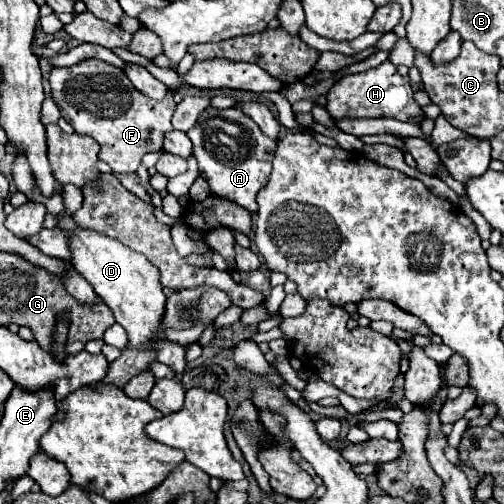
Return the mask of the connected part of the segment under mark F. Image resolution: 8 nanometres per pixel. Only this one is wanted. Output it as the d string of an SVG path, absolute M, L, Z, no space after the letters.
M83 60L75 66L53 68L49 84L61 116L77 134L87 134L99 142L99 158L105 160L115 174L133 174L139 168L143 154L159 152L163 148L163 134L173 130L173 94L161 102L147 100L147 96L133 88L121 68L107 62Z

